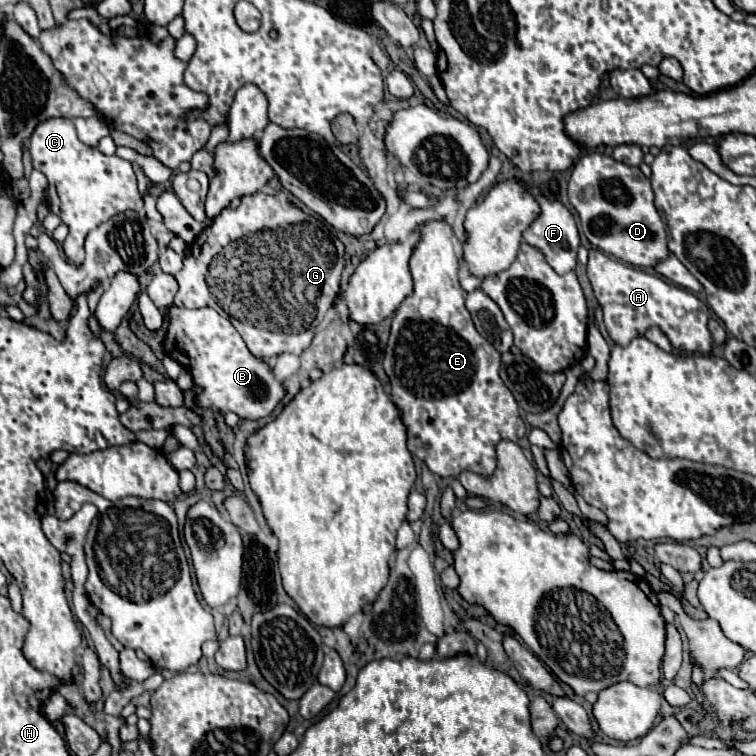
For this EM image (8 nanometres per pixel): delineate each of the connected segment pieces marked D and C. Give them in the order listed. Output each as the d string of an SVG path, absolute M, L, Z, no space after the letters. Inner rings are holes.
M600 152L584 154L572 168L572 176L568 182L568 198L580 214L580 226L584 236L594 248L608 252L618 260L638 268L654 268L658 262L670 256L666 226L654 208L654 192L650 179L640 172L640 168L626 166ZM612 180L620 180L624 198L604 198L602 186L608 182L612 184Z
M46 120L38 124L28 150L34 160L34 168L48 180L46 200L50 212L56 214L70 230L62 250L74 264L84 262L84 240L90 230L98 228L118 212L138 210L142 206L132 164L118 156L104 156L98 148L82 144L70 120Z

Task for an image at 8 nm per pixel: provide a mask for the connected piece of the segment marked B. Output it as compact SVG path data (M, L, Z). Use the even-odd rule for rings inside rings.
M170 306L164 352L190 372L192 382L198 388L194 394L196 408L212 410L216 414L234 412L242 420L260 420L270 416L286 396L286 388L276 380L268 364L246 348L238 330L214 312L214 308L188 310Z

